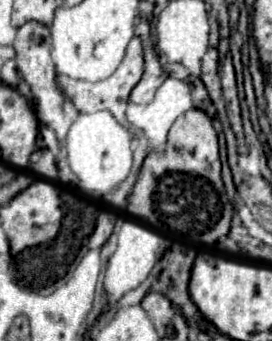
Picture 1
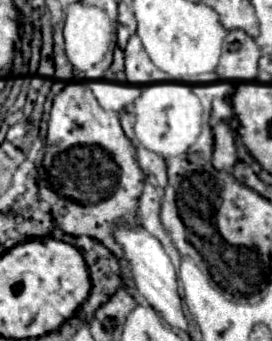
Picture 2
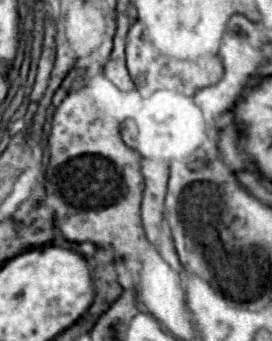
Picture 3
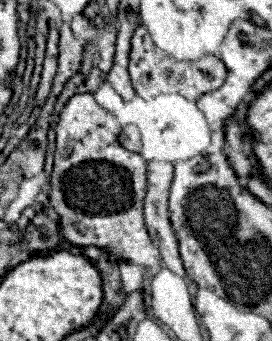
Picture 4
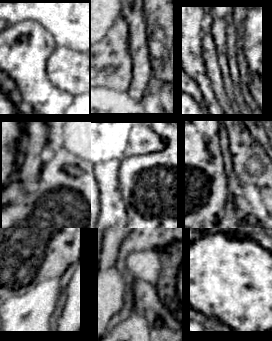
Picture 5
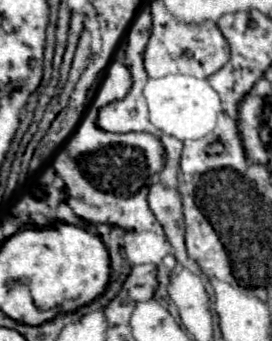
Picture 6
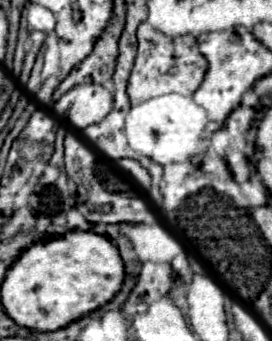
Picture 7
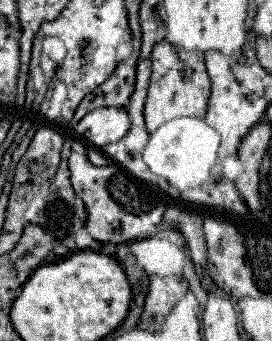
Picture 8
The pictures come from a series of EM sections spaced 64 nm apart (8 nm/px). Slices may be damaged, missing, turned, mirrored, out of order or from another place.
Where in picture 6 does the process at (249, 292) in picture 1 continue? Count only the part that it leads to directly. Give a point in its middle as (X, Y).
(49, 272)

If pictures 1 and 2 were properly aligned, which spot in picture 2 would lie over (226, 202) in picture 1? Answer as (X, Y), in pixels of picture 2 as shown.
(36, 170)

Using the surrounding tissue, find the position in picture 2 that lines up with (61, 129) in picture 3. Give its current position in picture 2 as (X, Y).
(61, 118)

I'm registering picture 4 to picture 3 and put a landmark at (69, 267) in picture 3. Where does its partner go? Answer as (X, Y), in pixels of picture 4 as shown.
(73, 273)

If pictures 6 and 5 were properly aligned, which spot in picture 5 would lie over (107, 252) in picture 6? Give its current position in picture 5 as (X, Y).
(177, 267)

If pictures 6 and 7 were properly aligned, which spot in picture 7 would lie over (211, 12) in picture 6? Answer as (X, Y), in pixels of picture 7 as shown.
(194, 32)

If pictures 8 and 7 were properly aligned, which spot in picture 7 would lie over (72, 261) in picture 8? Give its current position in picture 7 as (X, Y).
(66, 239)

